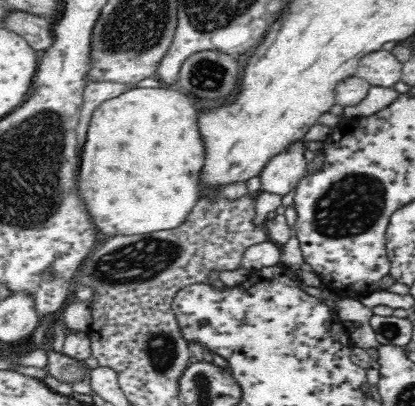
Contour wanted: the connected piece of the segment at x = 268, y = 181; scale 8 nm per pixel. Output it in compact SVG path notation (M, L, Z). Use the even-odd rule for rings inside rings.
M303 139L288 144L286 150L270 158L263 168L261 191L286 195L292 188L298 187L308 162L306 160L306 142Z

